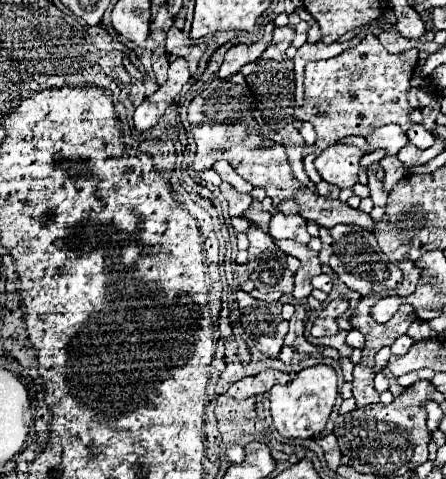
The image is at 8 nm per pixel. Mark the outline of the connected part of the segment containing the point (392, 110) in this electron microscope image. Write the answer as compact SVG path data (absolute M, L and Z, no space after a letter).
M369 34L361 44L351 48L351 54L339 54L329 60L309 62L305 66L305 98L303 106L295 110L295 116L301 120L313 122L317 130L317 150L323 150L335 142L339 142L345 136L359 136L359 134L371 134L375 128L383 124L399 124L403 130L409 130L413 126L409 114L413 112L407 92L409 92L409 80L417 66L417 50L409 50L405 54L389 54L377 36Z

